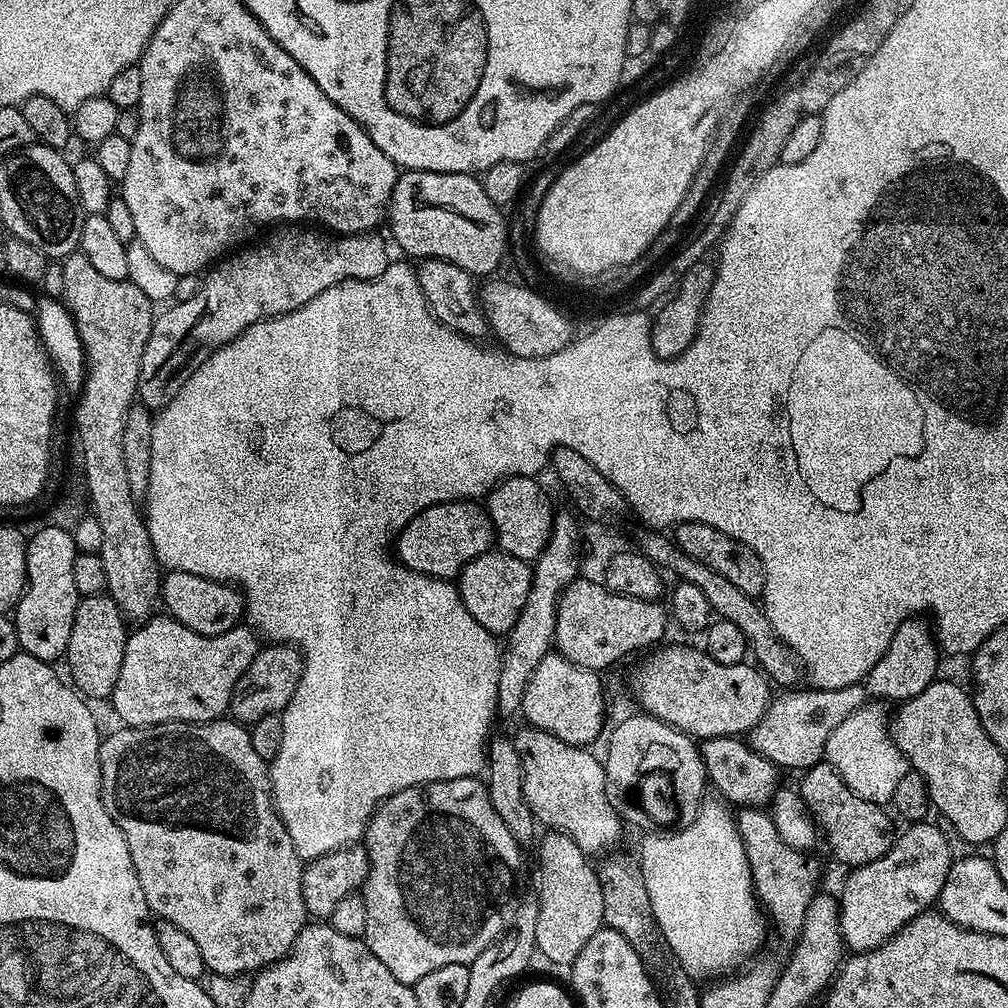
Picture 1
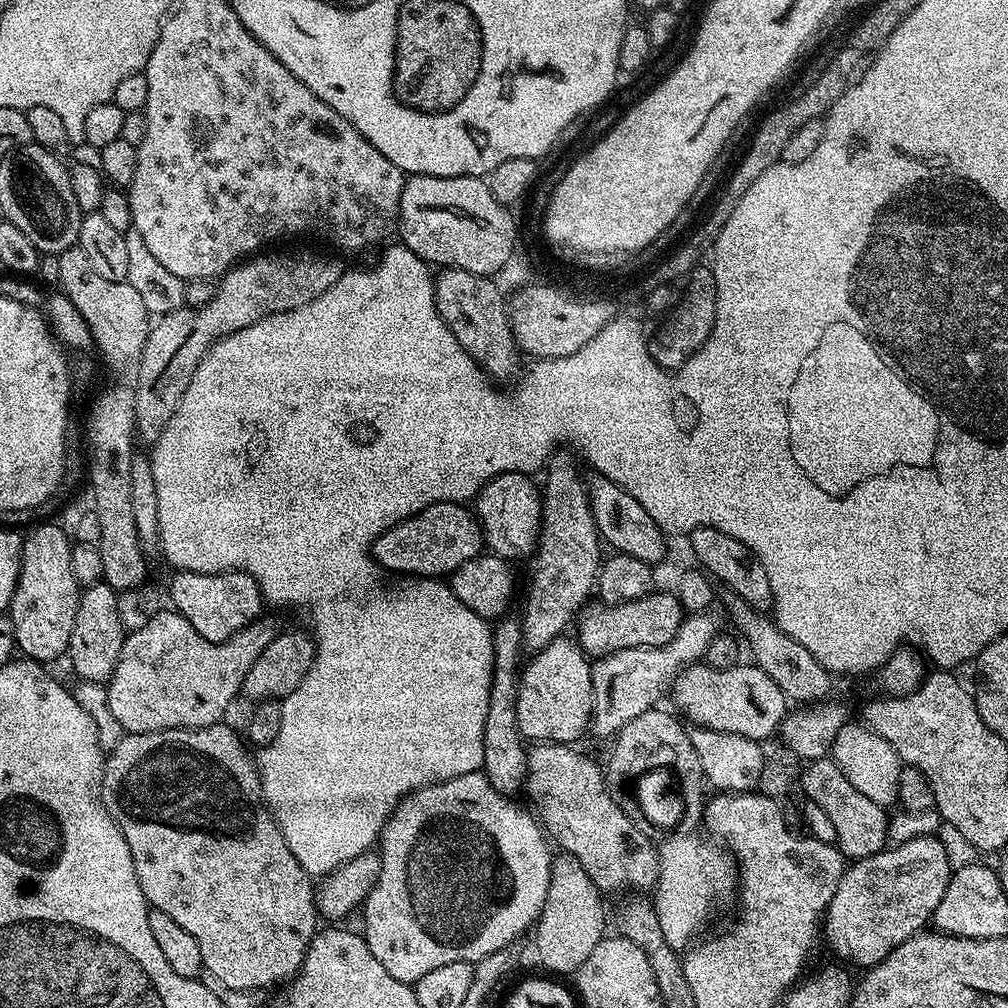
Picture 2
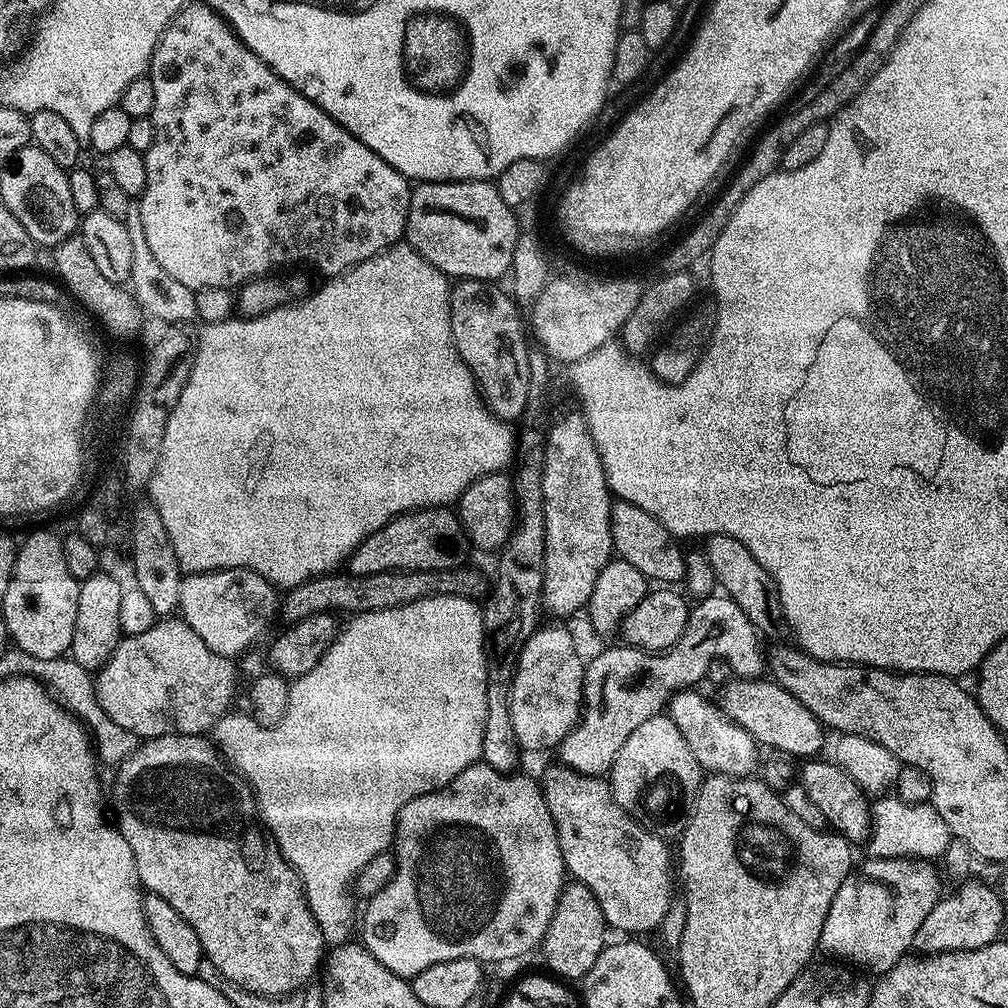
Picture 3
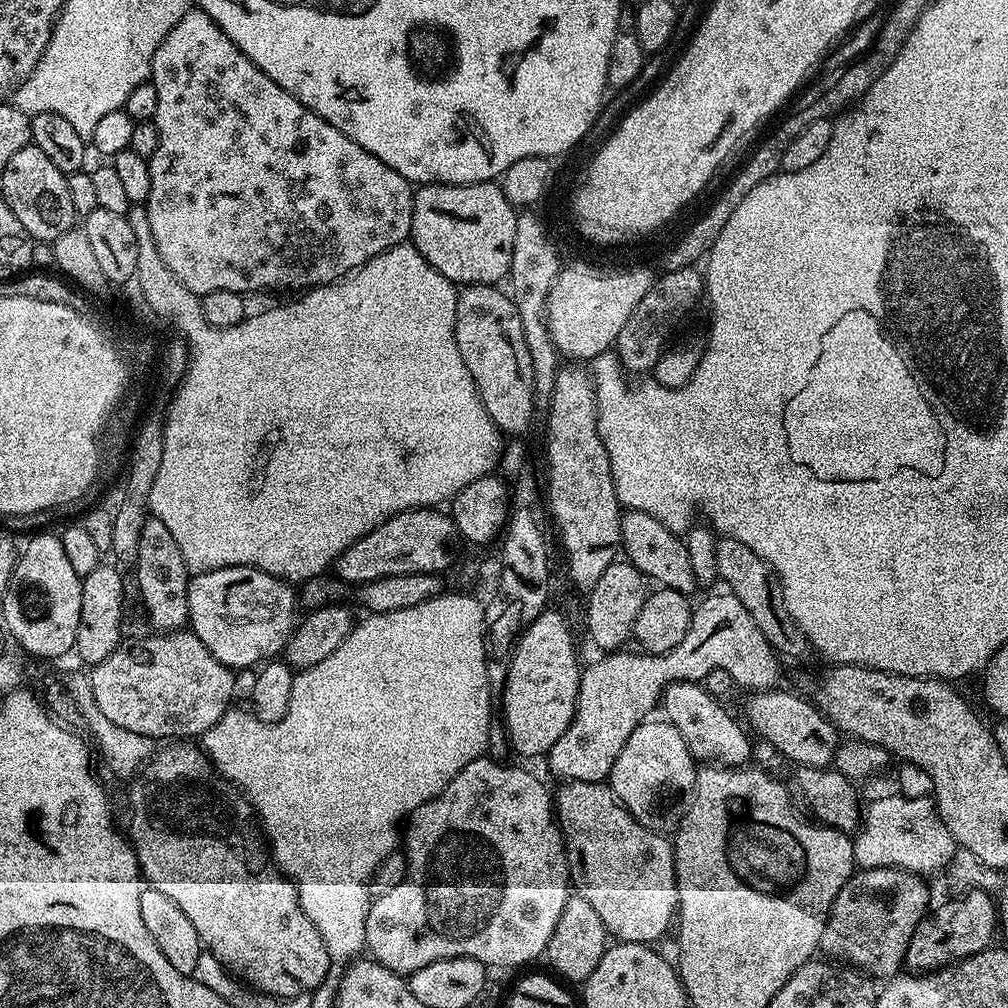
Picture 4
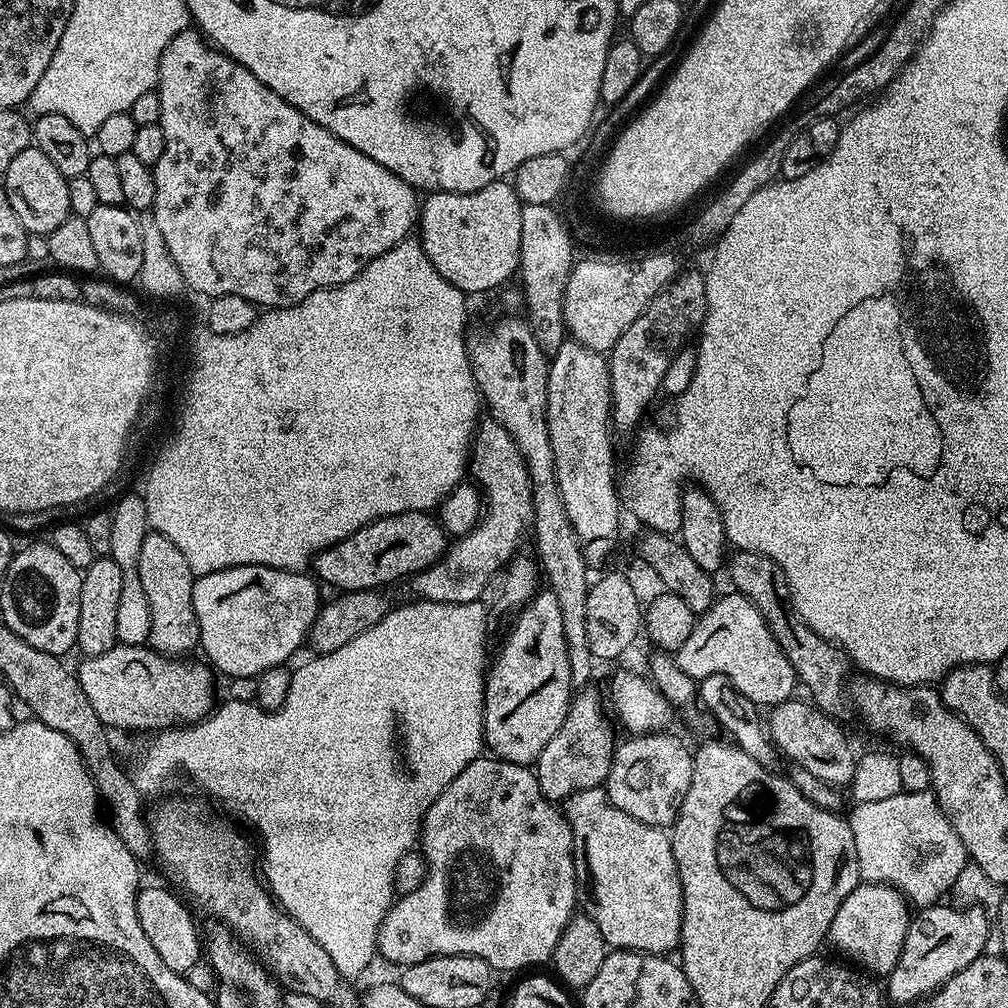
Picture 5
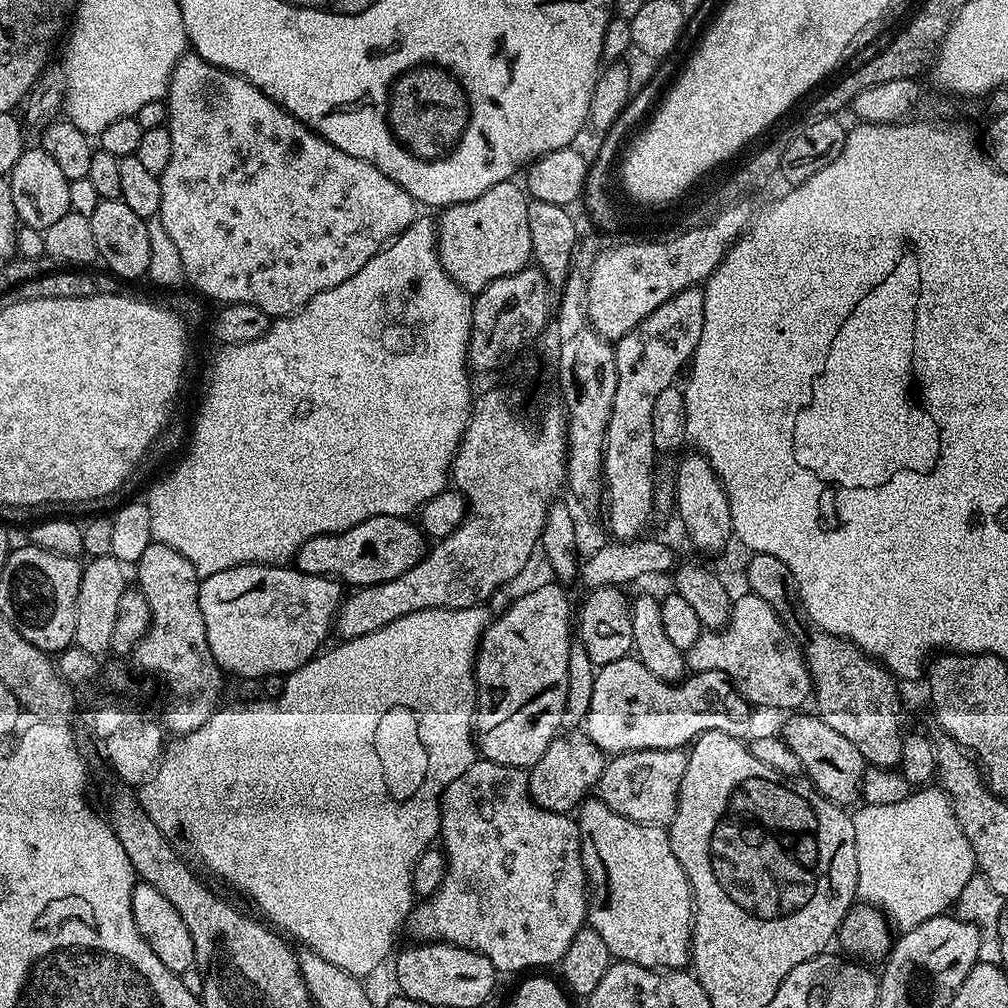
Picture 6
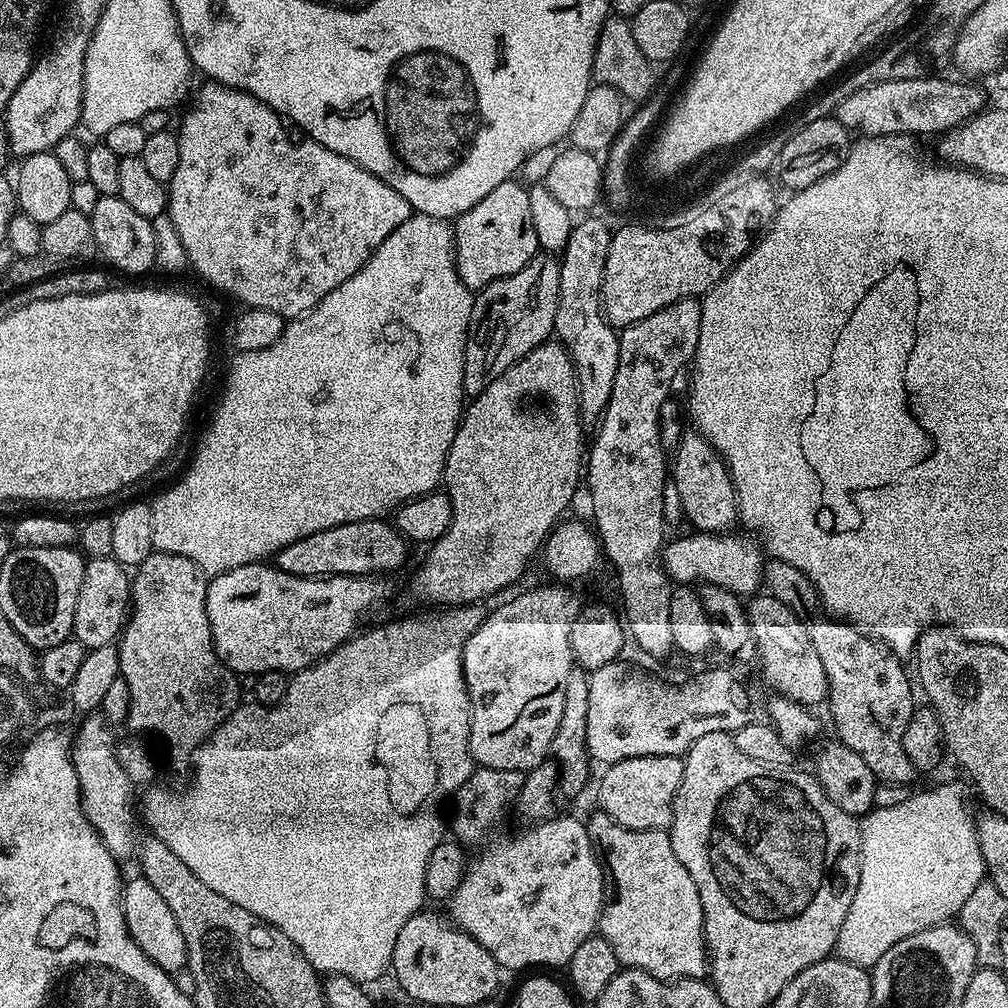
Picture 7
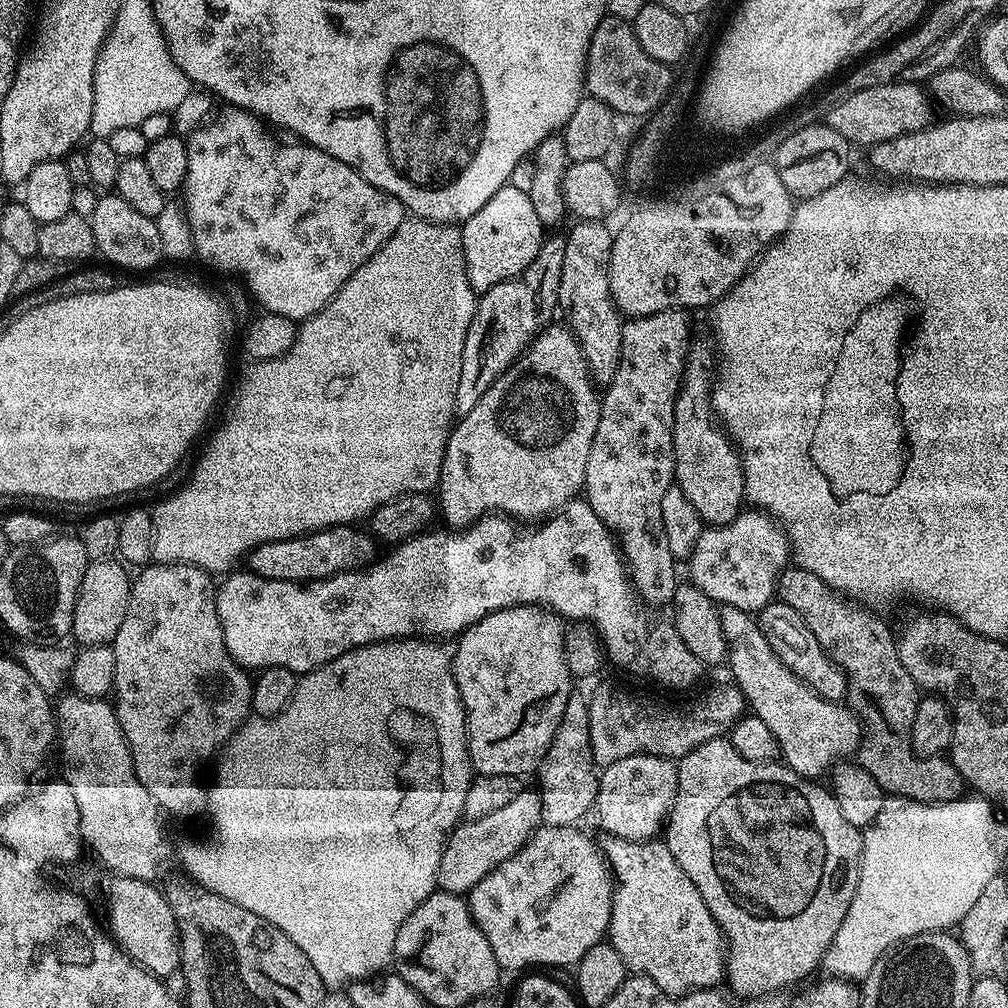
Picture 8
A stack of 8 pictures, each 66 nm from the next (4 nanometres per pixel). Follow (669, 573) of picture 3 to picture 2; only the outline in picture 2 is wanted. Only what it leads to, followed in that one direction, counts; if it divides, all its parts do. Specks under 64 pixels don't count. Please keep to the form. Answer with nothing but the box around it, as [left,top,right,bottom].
[586,470,666,566]

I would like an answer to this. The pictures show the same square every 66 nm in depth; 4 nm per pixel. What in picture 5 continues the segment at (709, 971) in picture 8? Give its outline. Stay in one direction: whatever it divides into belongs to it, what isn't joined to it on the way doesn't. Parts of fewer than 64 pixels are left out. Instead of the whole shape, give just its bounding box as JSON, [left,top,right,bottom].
[562,787,684,956]

